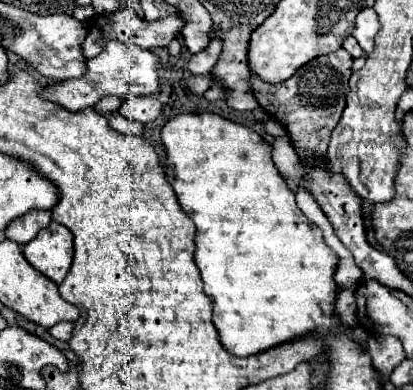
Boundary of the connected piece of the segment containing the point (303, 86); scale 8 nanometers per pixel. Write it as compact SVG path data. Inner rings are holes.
M341 47L333 53L311 59L311 63L305 63L303 67L299 67L295 77L291 77L283 83L267 83L251 71L249 85L251 85L251 91L257 99L257 103L269 113L269 117L279 121L287 129L287 133L299 153L325 155L325 151L329 147L331 131L339 123L341 113L345 109L345 95L349 91L351 63L353 63L351 55Z

